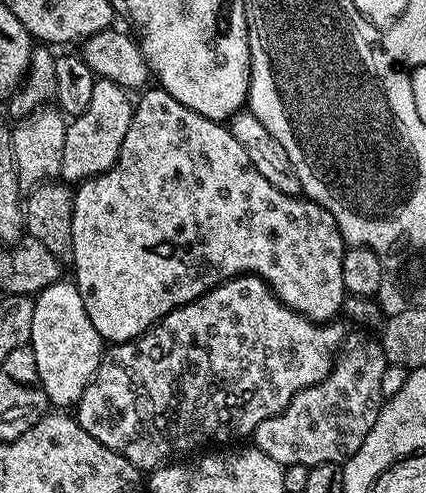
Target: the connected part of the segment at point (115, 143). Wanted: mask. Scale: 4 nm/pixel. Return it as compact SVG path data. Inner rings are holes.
M93 79L90 90L90 104L79 113L76 121L71 121L66 130L66 146L62 146L62 166L59 179L79 181L80 172L92 174L97 170L109 172L122 150L128 128L134 115L133 101L128 101L129 93L122 86L109 80ZM100 132L100 133L99 133ZM96 168L96 169L95 169ZM80 176L80 177L79 177Z

